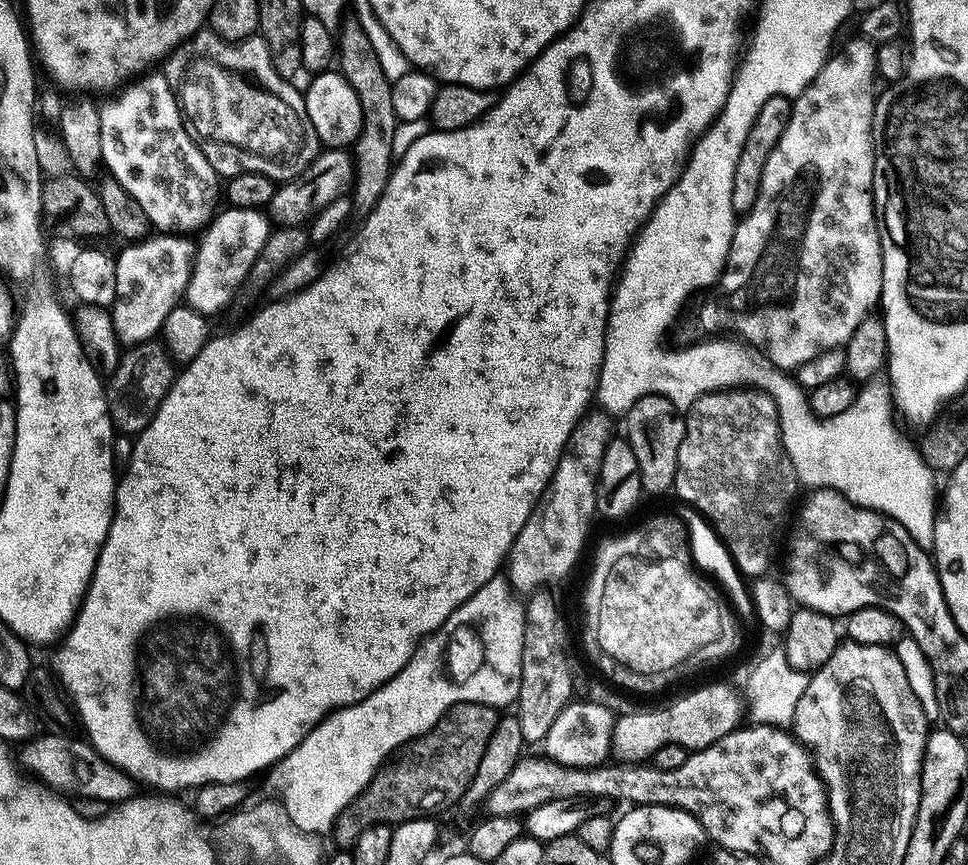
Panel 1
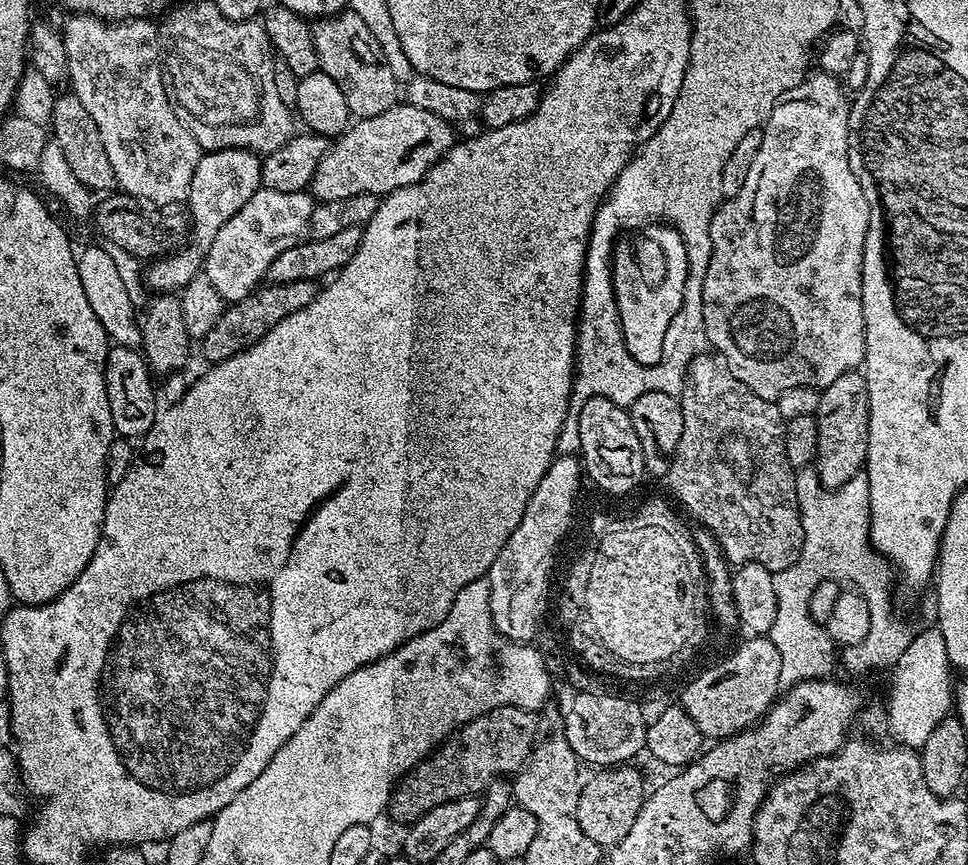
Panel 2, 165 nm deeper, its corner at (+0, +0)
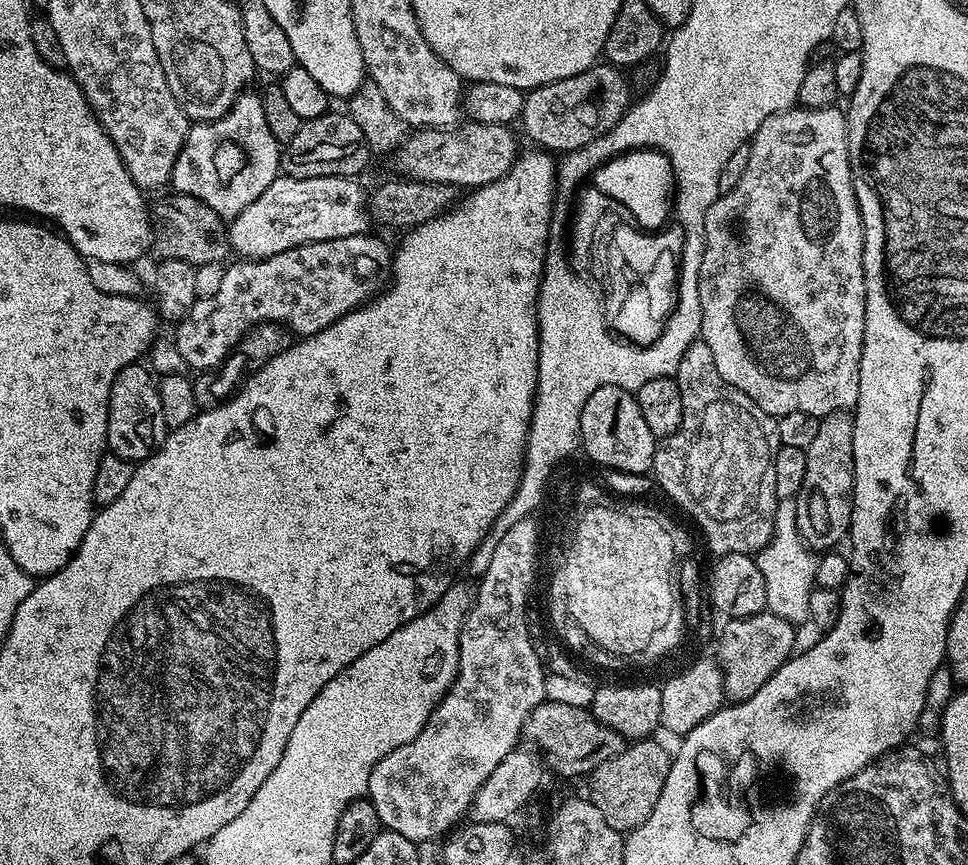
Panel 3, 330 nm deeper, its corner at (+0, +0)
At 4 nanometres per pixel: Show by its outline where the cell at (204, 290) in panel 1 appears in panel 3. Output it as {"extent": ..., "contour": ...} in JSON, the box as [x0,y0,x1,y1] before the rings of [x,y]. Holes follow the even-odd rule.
{"extent":[228,176,370,260],"contour":[[[277,176],[242,214],[231,217],[228,224],[231,251],[240,258],[261,260],[310,242],[365,235],[369,231],[370,217],[366,192],[360,189],[360,182],[350,176]]]}

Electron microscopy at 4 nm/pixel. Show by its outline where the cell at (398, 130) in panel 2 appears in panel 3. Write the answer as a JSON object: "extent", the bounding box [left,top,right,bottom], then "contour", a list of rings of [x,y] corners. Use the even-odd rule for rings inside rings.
{"extent":[390,122,518,190],"contour":[[[475,122],[465,123],[465,128],[459,132],[459,127],[453,126],[451,128],[421,128],[419,130],[413,131],[411,134],[405,135],[402,143],[396,147],[395,152],[391,153],[390,160],[396,163],[396,168],[401,177],[407,178],[409,180],[421,180],[422,182],[438,182],[439,184],[451,184],[453,186],[461,186],[460,184],[465,184],[465,189],[471,190],[474,188],[481,188],[486,186],[490,182],[494,182],[498,178],[502,178],[509,170],[510,166],[518,155],[518,147],[516,148],[516,136],[512,133],[513,129],[506,124],[478,124]]]}

